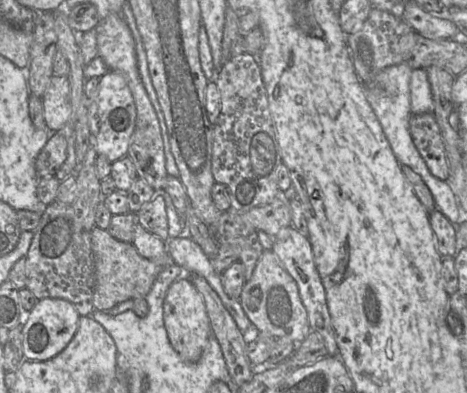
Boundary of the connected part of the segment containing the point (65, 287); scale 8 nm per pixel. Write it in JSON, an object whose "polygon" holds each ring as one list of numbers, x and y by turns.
{"polygon":[[54,201,47,205,26,254,26,289,38,300,60,298,72,303,80,316,93,313,96,270,91,250,91,232,86,231,70,204]]}

